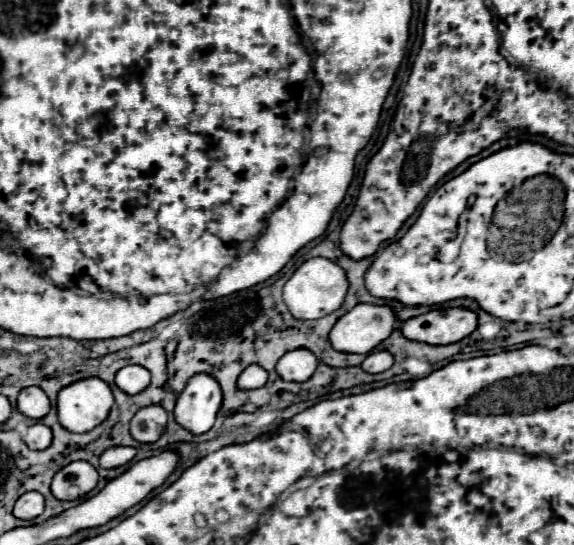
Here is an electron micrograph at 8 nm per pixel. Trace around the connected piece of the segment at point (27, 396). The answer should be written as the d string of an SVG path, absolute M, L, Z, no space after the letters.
M26 387L18 395L18 411L30 419L42 419L50 411L50 401L40 387Z

